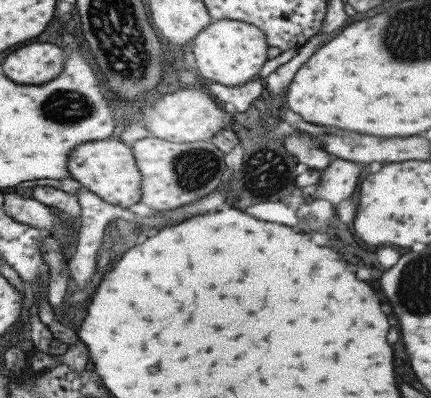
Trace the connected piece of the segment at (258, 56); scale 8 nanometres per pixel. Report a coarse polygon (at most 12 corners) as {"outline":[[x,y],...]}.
{"outline":[[213,20],[190,46],[198,75],[226,86],[260,79],[265,31]]}

